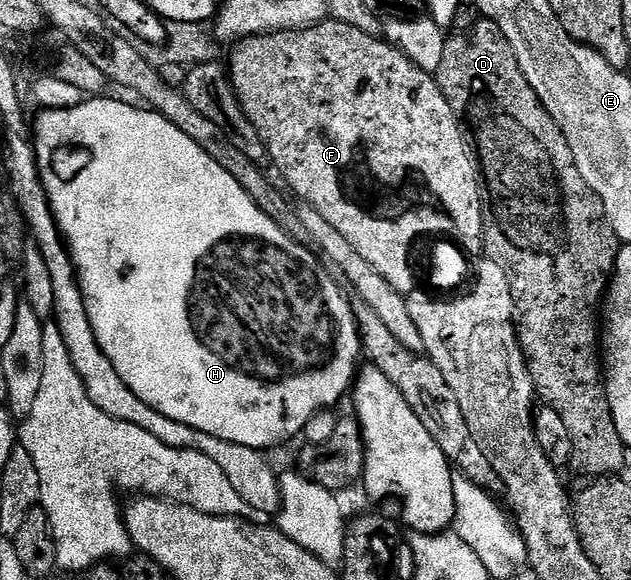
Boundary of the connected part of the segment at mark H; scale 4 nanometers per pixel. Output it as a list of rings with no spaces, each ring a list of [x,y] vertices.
[[[88,98],[71,108],[53,106],[37,118],[36,126],[34,122],[38,170],[46,186],[49,206],[72,258],[98,346],[106,358],[110,358],[114,370],[118,370],[122,382],[130,386],[135,396],[174,422],[182,422],[214,438],[257,450],[269,450],[275,444],[284,444],[295,436],[299,437],[316,412],[335,409],[335,404],[347,392],[349,395],[358,375],[362,345],[350,300],[340,293],[331,274],[312,257],[313,249],[289,238],[252,201],[250,194],[242,190],[239,182],[230,178],[230,174],[226,174],[226,170],[222,170],[222,166],[218,166],[218,162],[214,162],[214,158],[210,158],[198,142],[186,138],[174,122],[144,106],[135,108],[120,100],[100,99],[104,98]]]

